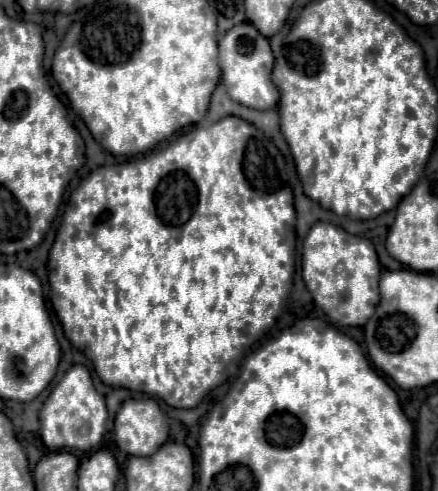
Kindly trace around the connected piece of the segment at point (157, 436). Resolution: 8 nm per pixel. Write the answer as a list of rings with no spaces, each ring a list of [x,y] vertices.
[[[127,399],[115,415],[115,443],[129,455],[151,455],[167,437],[167,419],[153,399]]]

